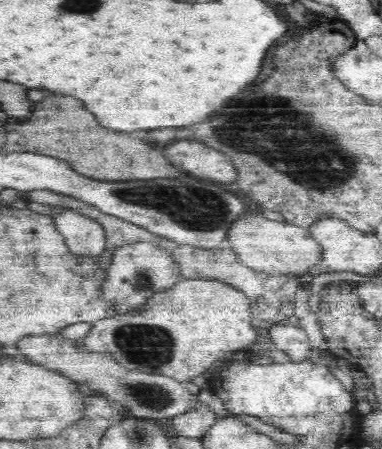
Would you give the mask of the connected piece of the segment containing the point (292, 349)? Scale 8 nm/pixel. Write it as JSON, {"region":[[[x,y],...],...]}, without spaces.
{"region":[[[273,324],[269,329],[269,336],[275,347],[283,351],[293,361],[308,360],[310,354],[310,341],[302,328],[285,324]]]}

